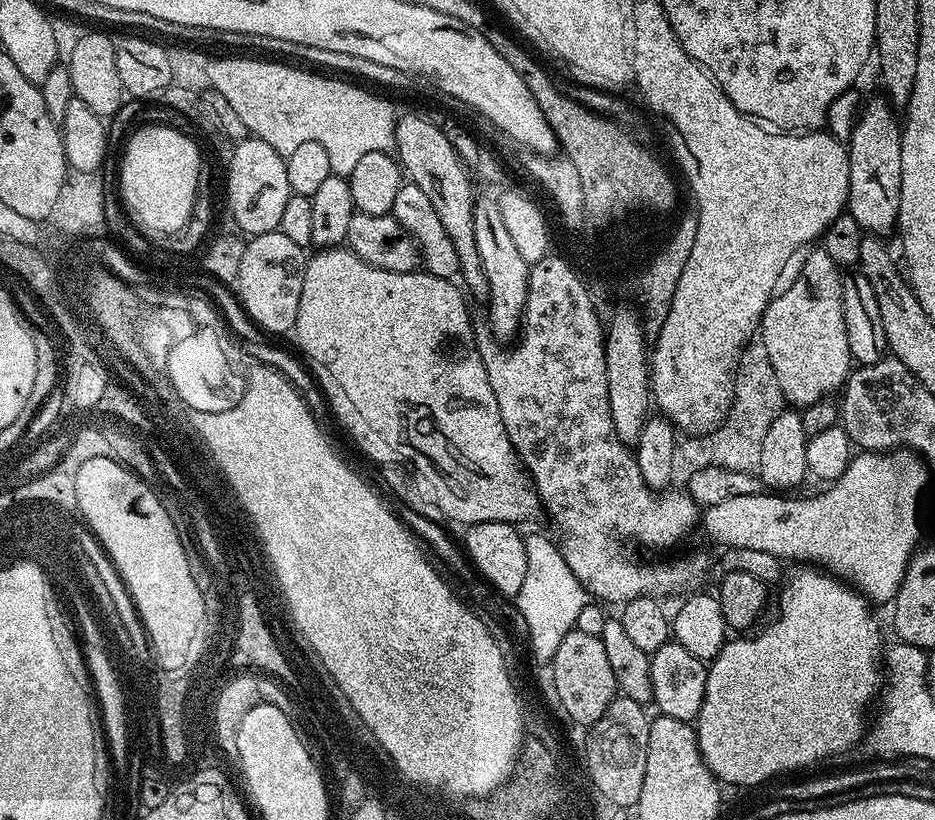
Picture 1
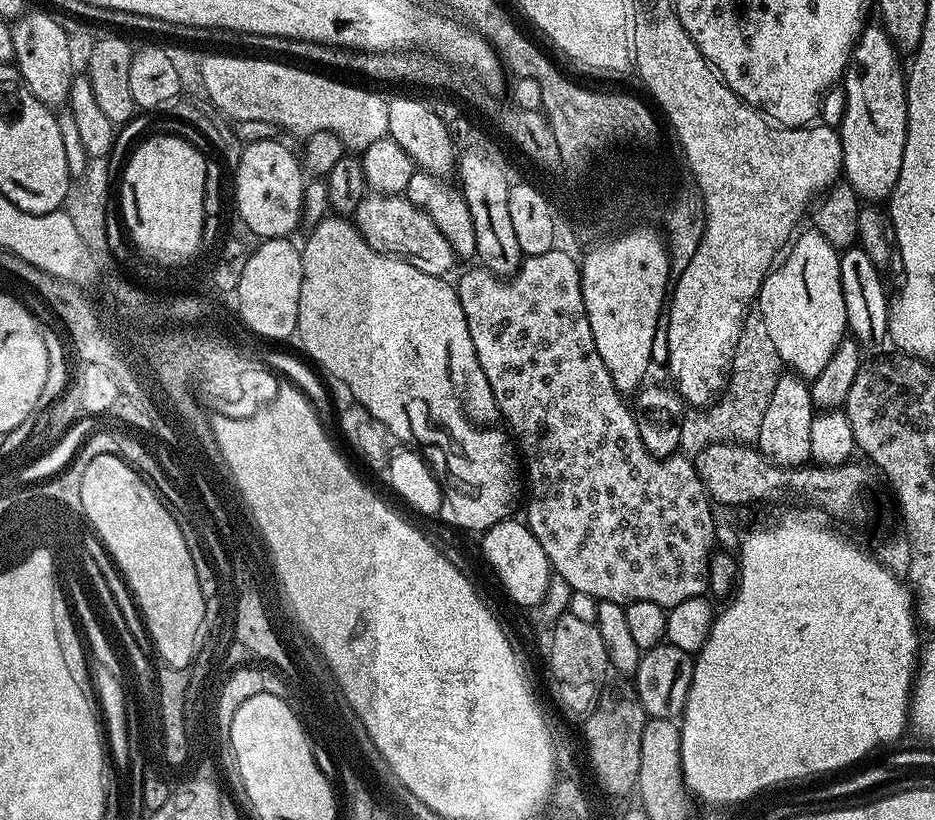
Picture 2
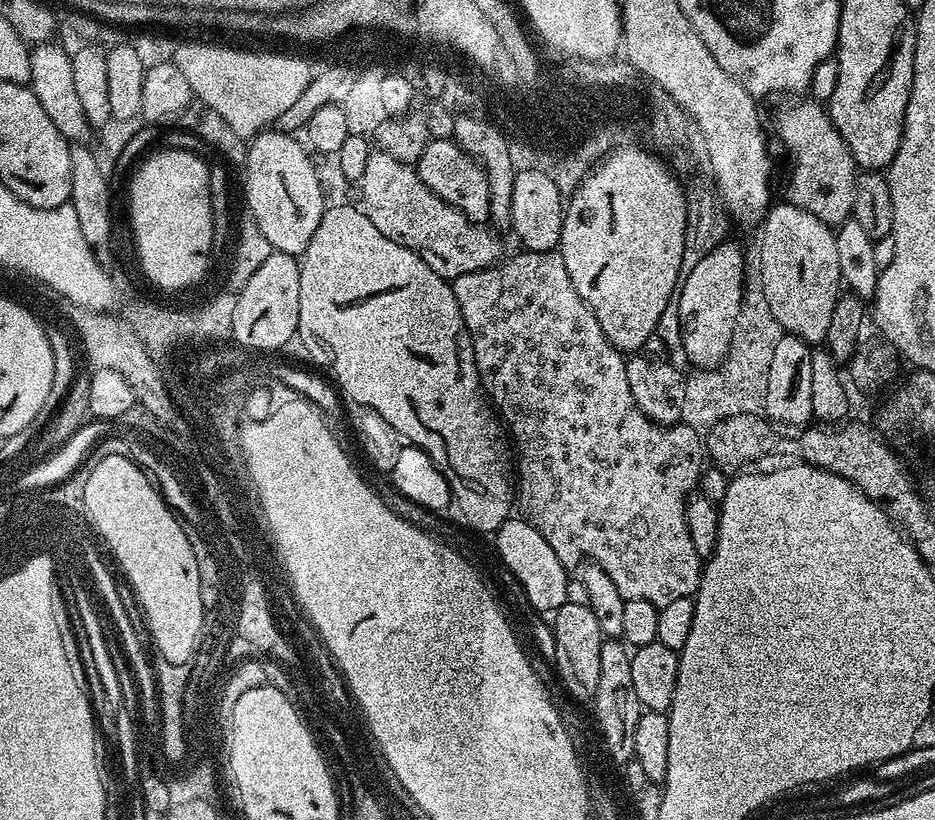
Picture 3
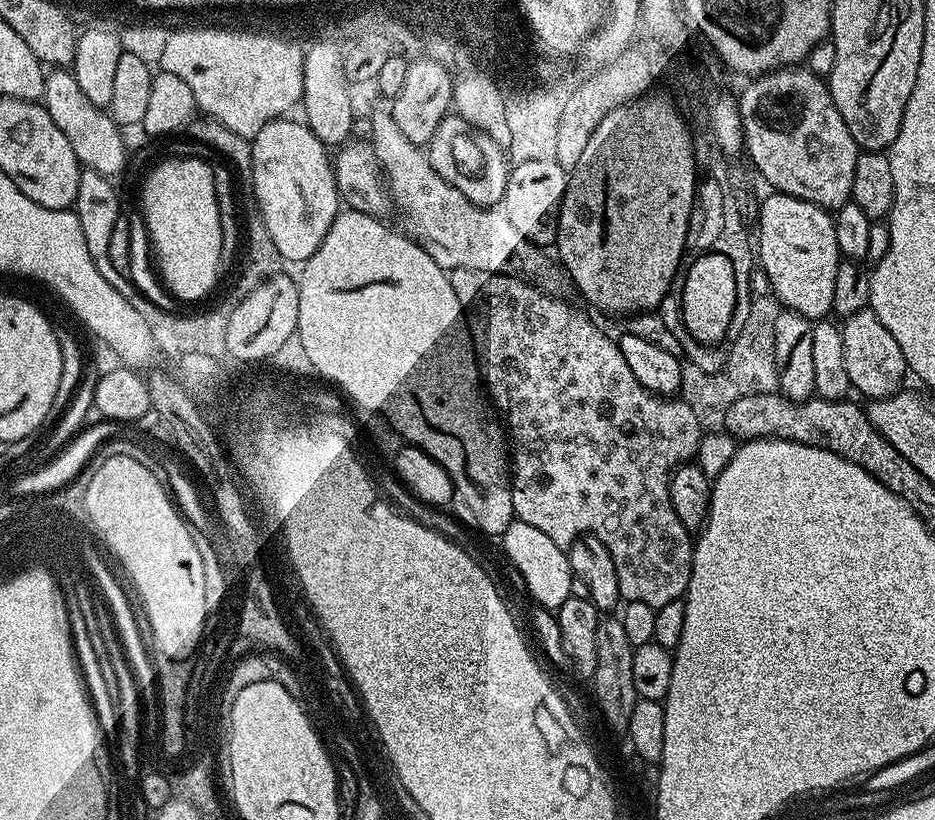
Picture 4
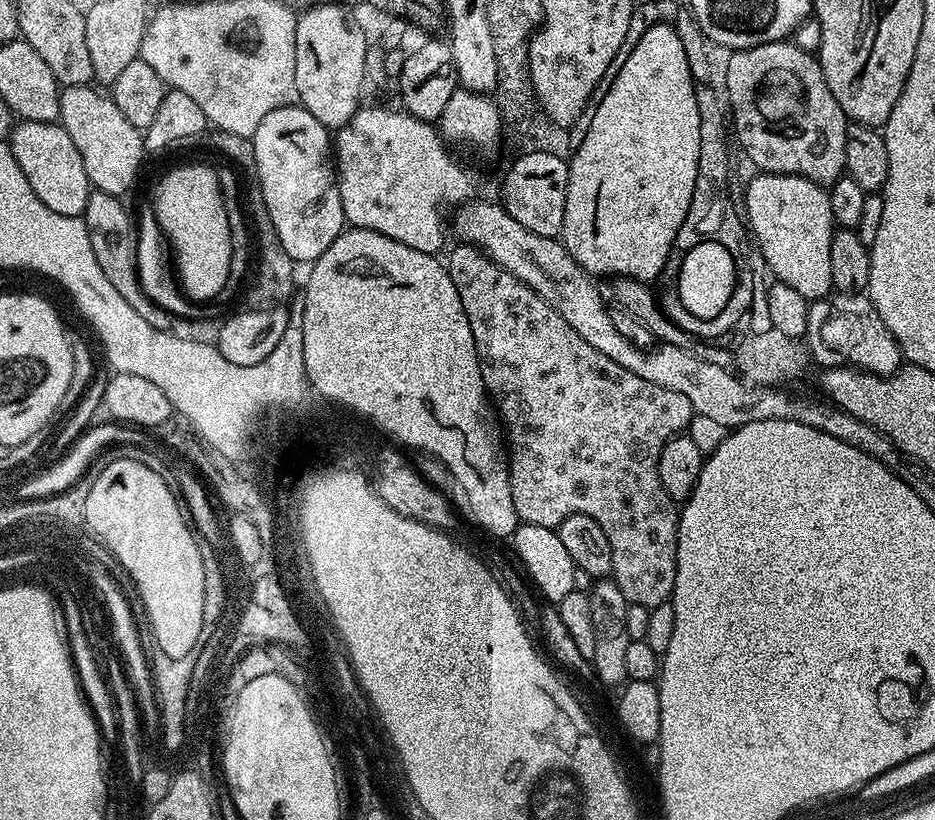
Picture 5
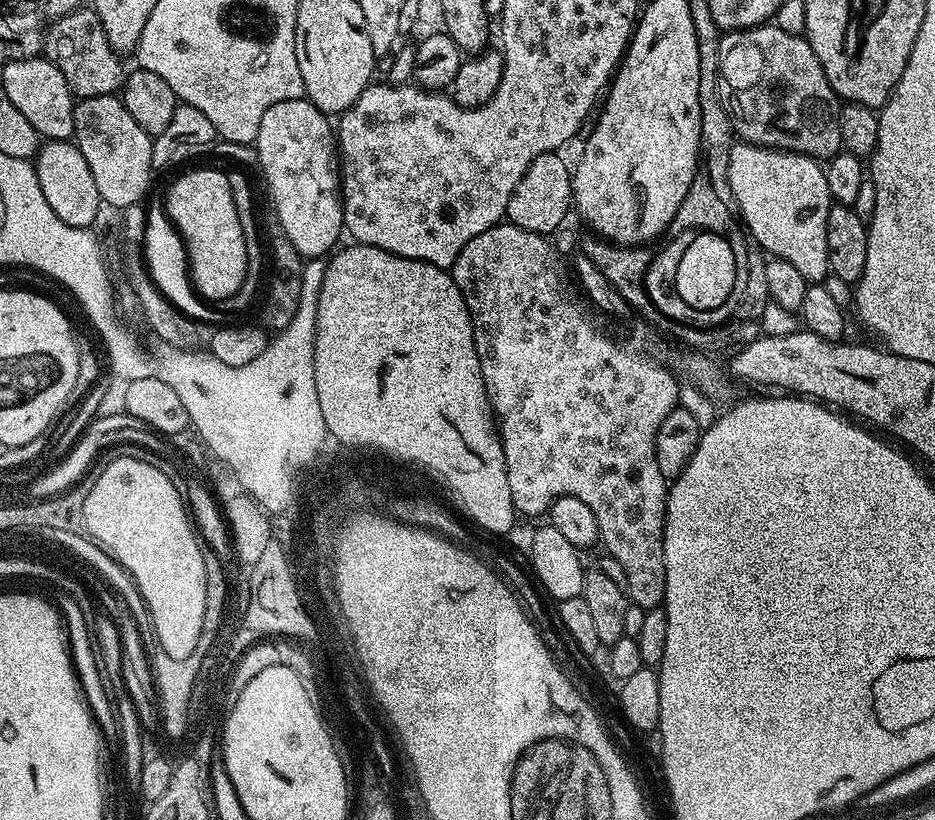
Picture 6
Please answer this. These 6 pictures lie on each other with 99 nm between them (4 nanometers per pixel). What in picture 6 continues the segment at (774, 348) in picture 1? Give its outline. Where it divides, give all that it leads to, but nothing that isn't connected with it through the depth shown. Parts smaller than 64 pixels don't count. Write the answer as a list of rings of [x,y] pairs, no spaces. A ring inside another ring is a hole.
[[[733,143],[728,167],[730,190],[736,199],[735,207],[748,227],[748,232],[768,251],[769,257],[790,262],[809,282],[820,282],[829,275],[826,250],[826,214],[834,201],[826,186],[826,174],[821,161],[797,152],[782,152],[761,148],[759,144]]]

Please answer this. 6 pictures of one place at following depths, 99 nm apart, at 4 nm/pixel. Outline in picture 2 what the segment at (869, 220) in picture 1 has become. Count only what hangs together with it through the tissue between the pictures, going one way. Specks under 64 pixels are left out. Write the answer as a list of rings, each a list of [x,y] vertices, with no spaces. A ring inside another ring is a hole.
[[[865,27],[852,48],[848,71],[842,77],[842,87],[846,94],[846,110],[838,126],[844,159],[843,179],[864,202],[884,202],[891,197],[894,186],[898,182],[898,174],[902,170],[902,154],[906,150],[906,130],[908,129],[906,68],[905,65],[900,65],[901,53],[888,37],[888,33],[883,27],[875,27]]]

